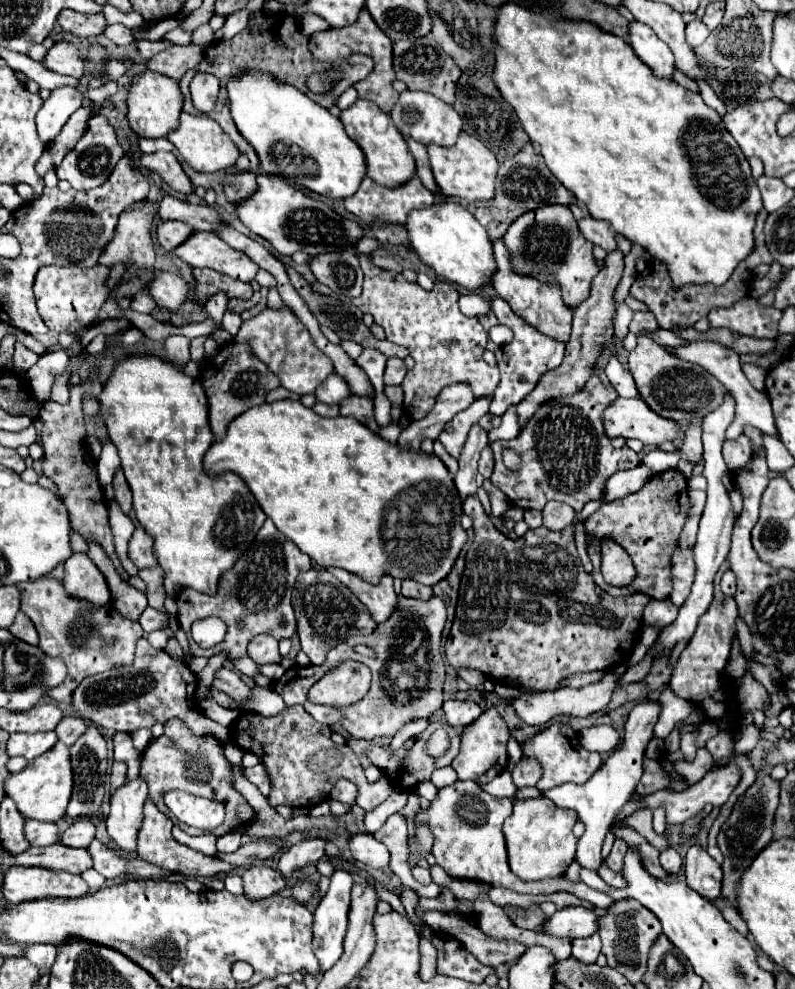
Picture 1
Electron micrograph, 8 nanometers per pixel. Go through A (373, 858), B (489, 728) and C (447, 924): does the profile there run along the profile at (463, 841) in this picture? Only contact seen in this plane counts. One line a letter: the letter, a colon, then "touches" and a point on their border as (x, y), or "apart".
A: apart
B: touches (470, 780)
C: apart

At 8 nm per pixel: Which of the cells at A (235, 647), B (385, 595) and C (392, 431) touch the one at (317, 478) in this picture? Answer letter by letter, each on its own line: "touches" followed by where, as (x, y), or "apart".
A: touches (289, 538)
B: touches (361, 576)
C: touches (387, 440)

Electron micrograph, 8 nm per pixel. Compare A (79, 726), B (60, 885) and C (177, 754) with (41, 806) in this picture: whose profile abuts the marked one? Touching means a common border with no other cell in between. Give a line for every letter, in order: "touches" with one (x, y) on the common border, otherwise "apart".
A: touches (63, 742)
B: apart
C: apart

